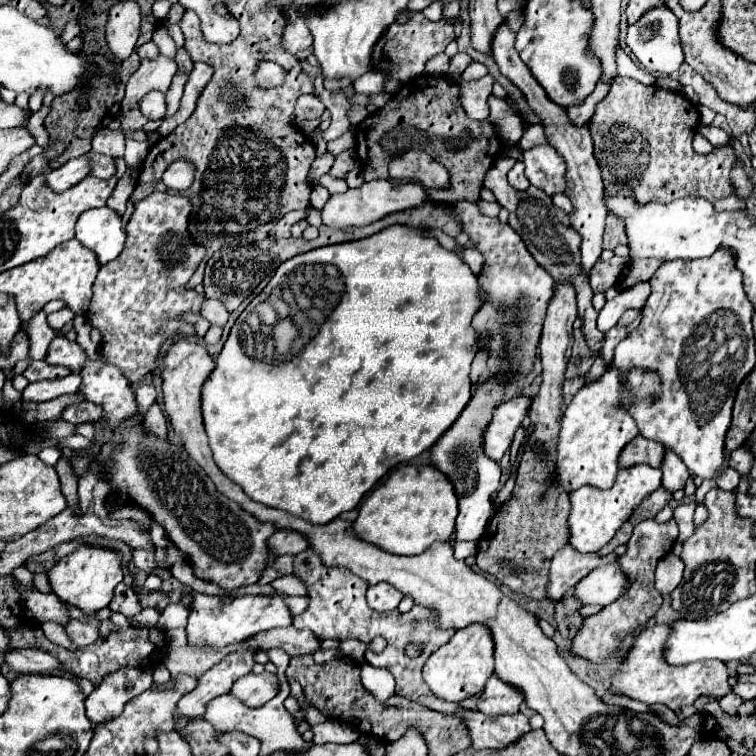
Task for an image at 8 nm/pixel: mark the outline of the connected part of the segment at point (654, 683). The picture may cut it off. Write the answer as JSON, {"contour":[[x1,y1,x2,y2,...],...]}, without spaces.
{"contour":[[651,625,643,629,641,635,635,637,635,643,627,653,619,673,613,677,609,691,627,695,647,705,663,703,669,709,673,709,677,715,679,715,679,707,693,705,703,695,721,699,733,691,733,687,729,685,729,669,723,661,711,659,711,661,689,663,683,667,671,667,667,661,663,661,663,647,667,643,667,635,671,635,669,625]]}

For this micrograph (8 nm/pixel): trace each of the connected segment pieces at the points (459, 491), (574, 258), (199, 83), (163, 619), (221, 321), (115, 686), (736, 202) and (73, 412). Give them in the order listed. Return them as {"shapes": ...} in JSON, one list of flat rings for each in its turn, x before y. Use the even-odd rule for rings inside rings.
{"shapes":[[[493,375,491,379,477,385,471,401,467,403,459,419,431,447,433,467,437,467,447,475,459,499,459,515,457,515,457,529,455,529,457,541,479,541,493,515,491,501,499,489,501,467,497,461,487,459,487,455,483,455,483,431,487,429,487,423,491,423,491,415,495,413,495,407,503,403,505,389,511,385,511,381,513,375]],[[499,157,495,159,495,163,489,167,487,175,485,175,485,181,483,181,483,187,485,189,491,189,497,197,497,201,509,211,509,225,521,235,521,239,525,241,529,253,533,255,533,259,543,267,547,269,547,273,553,277,553,279,567,279,575,285,575,291,577,291,577,307,579,307,579,317,585,319,585,325,583,325,583,333,587,337,587,343,593,351,597,351,601,347,601,339,603,339,603,333,597,329,595,325,595,319,597,319,597,311,593,309,593,291,589,287,589,281,581,275,581,253,579,253,579,245,581,245,581,235,573,229,573,227,565,227,559,223,557,219,557,211,551,203,551,197,549,195,543,195,543,191,539,191,537,187,529,187,527,191,515,191,509,181,507,181,507,173,509,169,515,165,515,159,511,157]],[[195,63,195,69,189,73,189,79,187,79,187,85,185,85,185,93,183,93,183,99,181,99,181,107,175,115,167,117,163,121,163,125,157,129,161,137,169,135,177,125,185,123,185,119,195,111,195,103,203,91,203,87,209,83,211,79,211,65,207,63]],[[169,603,169,605,161,611,159,621,157,621,157,627,159,627,163,633,167,633,167,631,171,631,171,629,175,629,175,627,185,627,185,625,187,625,187,617,189,617,189,613,187,613,185,605,173,605,173,603]],[[207,299,205,307,203,307,203,317,205,317,211,325,225,327,225,323,227,323,227,319,229,319,229,313,225,311,223,303,213,301,213,299]],[[121,667,119,671,107,675,87,697,87,717,93,721,93,725,117,717,123,711,125,703,141,691,149,689,151,683,153,669]],[[734,193,722,200,715,201,714,208,717,212,722,211,737,211,744,210,746,208,745,202,741,201]],[[85,401,85,403,79,403,79,405,67,407,67,411,63,411,61,419,79,425,79,423,87,423,87,421,97,423,101,417,103,417,103,407,99,407,97,403]]]}

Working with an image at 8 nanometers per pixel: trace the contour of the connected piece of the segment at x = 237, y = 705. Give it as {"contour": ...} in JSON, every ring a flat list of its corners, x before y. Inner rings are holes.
{"contour":[[285,679,281,681,281,691,277,693,277,697,271,699,269,703,265,703,263,707,251,709,251,713,249,713,249,707,245,707,233,695,219,695,219,697,211,699,211,705,207,705,207,711,205,711,203,719,209,721,217,731,223,731,223,733,227,733,227,731,243,731,247,735,257,737,261,741,261,755,269,755,273,751,299,751,299,749,309,747,309,743,305,743,301,739,301,735,295,731,293,717,283,707,285,697,289,697,289,683]]}

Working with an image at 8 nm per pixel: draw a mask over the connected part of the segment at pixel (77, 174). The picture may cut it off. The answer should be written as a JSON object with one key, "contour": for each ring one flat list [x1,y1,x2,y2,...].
{"contour":[[77,157,77,159,69,159,59,169,47,171,43,177,45,177,45,185,51,191,61,193,73,187,75,183,79,183,83,177,87,177,87,171,89,171,89,161,85,157]]}

